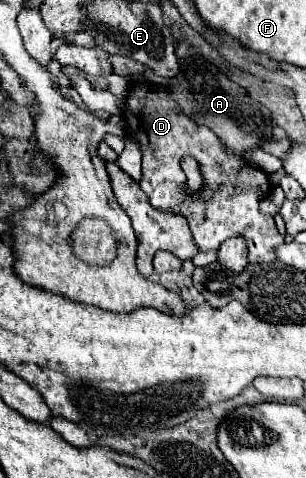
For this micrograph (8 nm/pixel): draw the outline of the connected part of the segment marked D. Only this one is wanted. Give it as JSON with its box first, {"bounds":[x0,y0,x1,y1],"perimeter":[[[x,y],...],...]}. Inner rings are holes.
{"bounds":[122,81,284,263],"perimeter":[[[138,81],[138,93],[136,83],[128,91],[122,117],[128,121],[128,137],[136,141],[142,151],[142,191],[156,209],[182,215],[188,221],[200,251],[218,251],[220,243],[228,237],[244,237],[250,263],[276,261],[276,247],[284,243],[284,237],[278,233],[274,217],[258,211],[264,193],[270,193],[270,179],[262,169],[246,165],[244,159],[230,155],[216,133],[208,127],[198,127],[166,91],[146,81]],[[184,155],[192,155],[200,163],[204,177],[200,189],[190,189],[186,185],[186,175],[180,167]]]}

